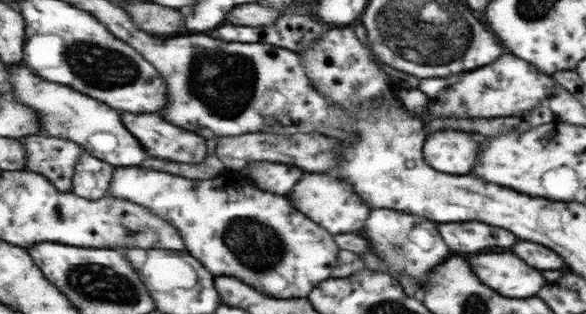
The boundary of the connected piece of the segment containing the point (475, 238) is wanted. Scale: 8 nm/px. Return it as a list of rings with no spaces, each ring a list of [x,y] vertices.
[[[480,221],[466,223],[440,223],[442,237],[446,237],[446,245],[454,251],[464,253],[482,253],[492,247],[512,247],[518,237],[506,229],[492,227]]]

